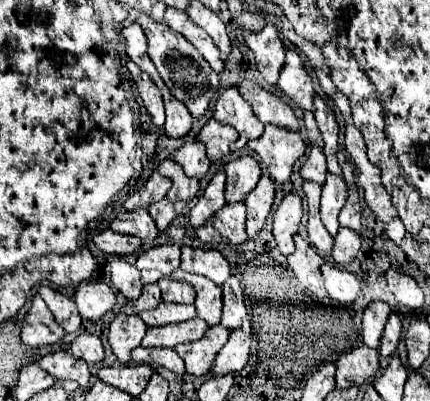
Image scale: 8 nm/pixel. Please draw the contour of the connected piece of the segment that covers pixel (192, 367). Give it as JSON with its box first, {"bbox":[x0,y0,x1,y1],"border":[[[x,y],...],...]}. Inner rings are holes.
{"bbox":[174,325,230,375],"border":[[[214,325],[206,331],[206,335],[200,341],[182,343],[174,349],[186,363],[186,371],[190,375],[204,375],[210,371],[212,359],[224,347],[224,343],[228,341],[228,335],[230,335],[230,329],[222,325]]]}

